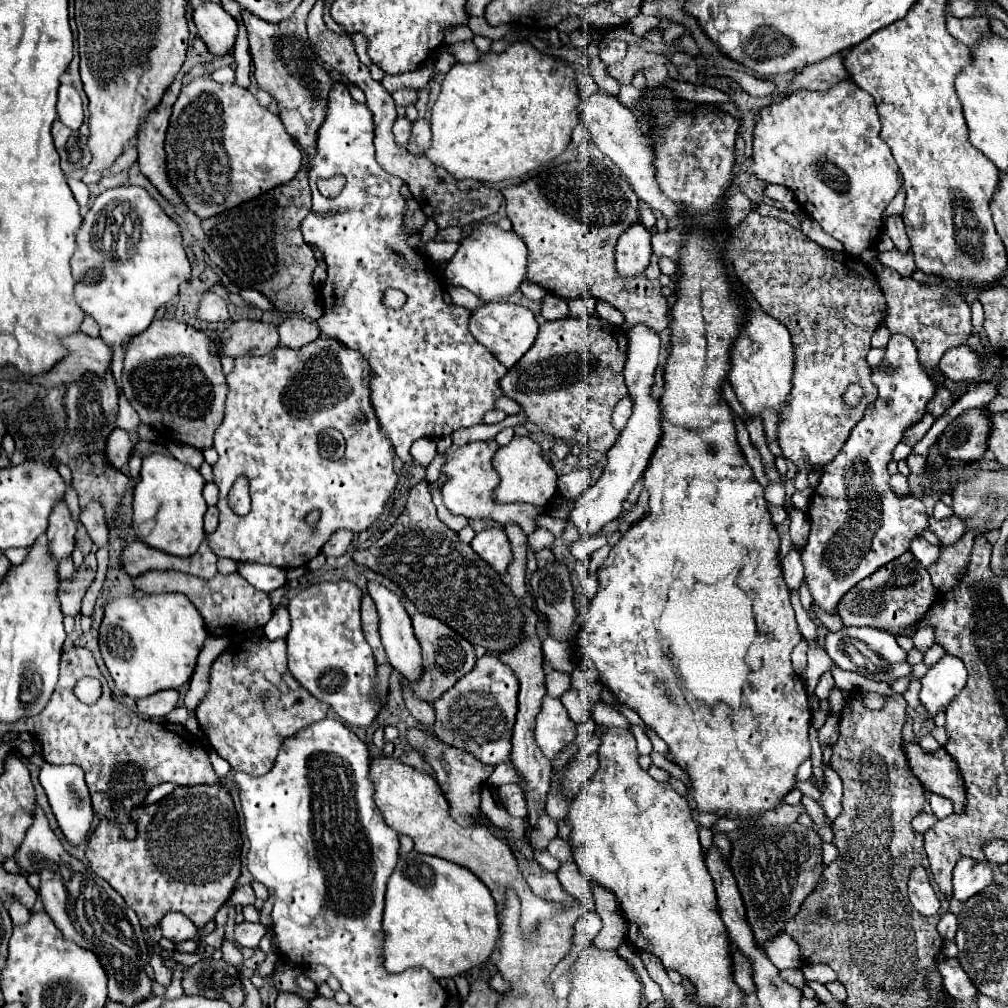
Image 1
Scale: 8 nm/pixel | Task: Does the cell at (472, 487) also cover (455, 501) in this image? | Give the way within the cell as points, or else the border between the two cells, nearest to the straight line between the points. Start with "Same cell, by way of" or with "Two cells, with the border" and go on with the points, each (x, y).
Same cell, by way of (462, 491)

